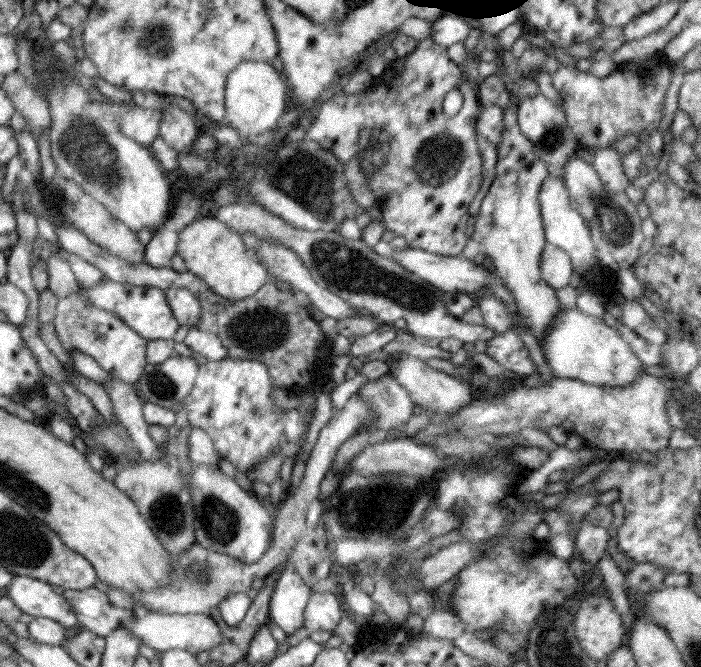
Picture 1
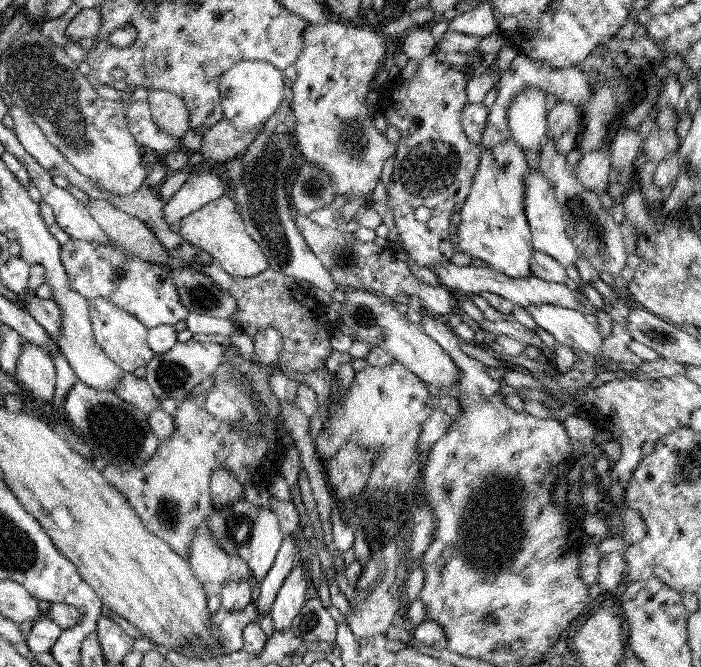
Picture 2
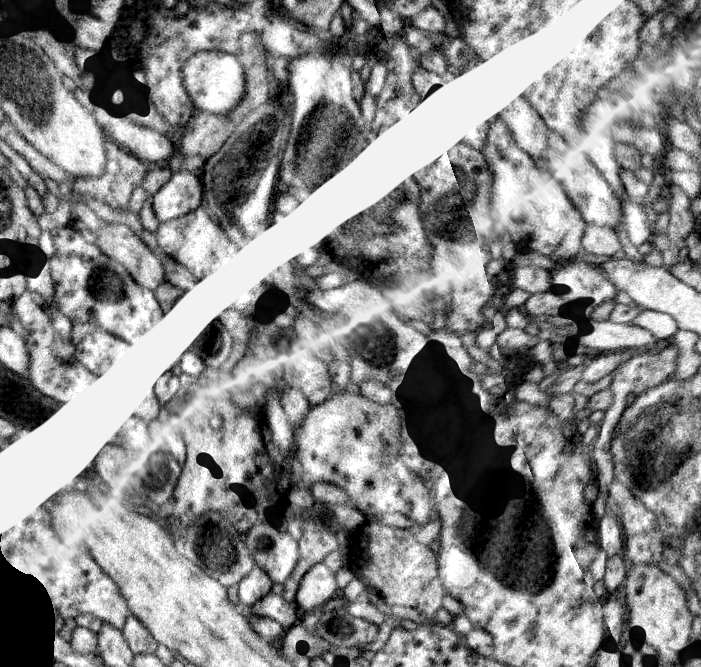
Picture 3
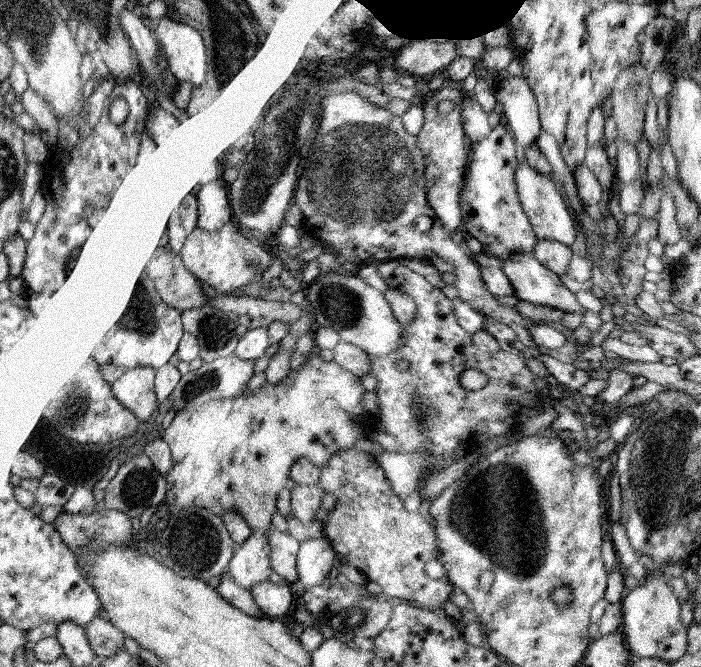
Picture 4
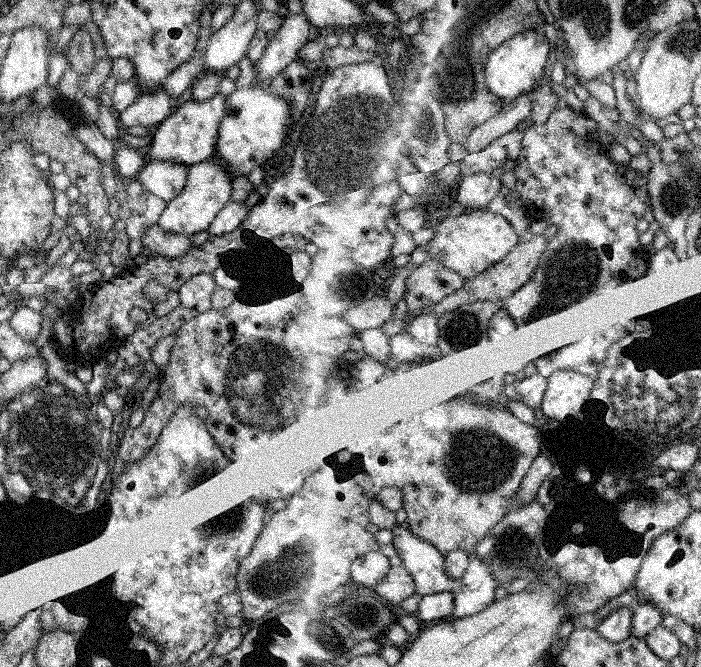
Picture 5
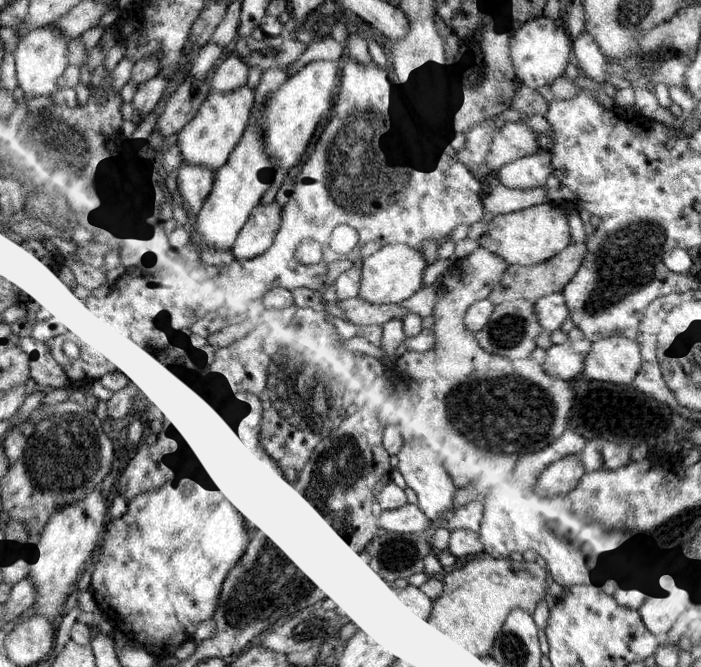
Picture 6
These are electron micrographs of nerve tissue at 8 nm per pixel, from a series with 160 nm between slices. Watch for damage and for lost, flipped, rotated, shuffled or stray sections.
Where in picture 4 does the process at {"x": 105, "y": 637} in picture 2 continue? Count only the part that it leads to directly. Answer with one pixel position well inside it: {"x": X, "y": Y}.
{"x": 106, "y": 640}

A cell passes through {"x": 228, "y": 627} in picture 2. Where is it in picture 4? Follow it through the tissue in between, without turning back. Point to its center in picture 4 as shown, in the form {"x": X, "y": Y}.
{"x": 274, "y": 601}

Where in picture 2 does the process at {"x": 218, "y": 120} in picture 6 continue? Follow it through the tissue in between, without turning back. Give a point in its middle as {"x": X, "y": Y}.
{"x": 548, "y": 233}

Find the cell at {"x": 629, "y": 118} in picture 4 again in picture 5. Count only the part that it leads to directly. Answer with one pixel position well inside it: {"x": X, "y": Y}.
{"x": 79, "y": 53}

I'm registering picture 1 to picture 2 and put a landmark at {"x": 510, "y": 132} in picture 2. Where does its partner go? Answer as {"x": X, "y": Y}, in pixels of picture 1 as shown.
{"x": 513, "y": 125}

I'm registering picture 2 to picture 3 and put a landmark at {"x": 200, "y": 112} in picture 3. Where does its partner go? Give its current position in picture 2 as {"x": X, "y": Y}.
{"x": 222, "y": 109}

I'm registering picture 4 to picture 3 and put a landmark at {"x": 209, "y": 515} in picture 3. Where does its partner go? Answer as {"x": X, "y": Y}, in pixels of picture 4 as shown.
{"x": 194, "y": 515}

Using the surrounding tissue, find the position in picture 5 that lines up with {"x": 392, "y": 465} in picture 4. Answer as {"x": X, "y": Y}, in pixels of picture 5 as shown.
{"x": 306, "y": 474}

